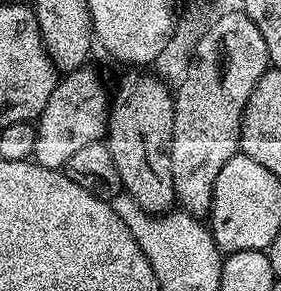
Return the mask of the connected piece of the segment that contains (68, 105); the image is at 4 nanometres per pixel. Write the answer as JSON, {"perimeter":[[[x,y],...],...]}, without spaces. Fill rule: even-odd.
{"perimeter":[[[82,67],[71,73],[63,73],[53,87],[53,95],[49,95],[49,103],[37,118],[35,130],[34,160],[41,167],[62,170],[66,166],[69,155],[74,155],[94,141],[103,141],[107,136],[107,119],[109,116],[109,89],[90,67]]]}

